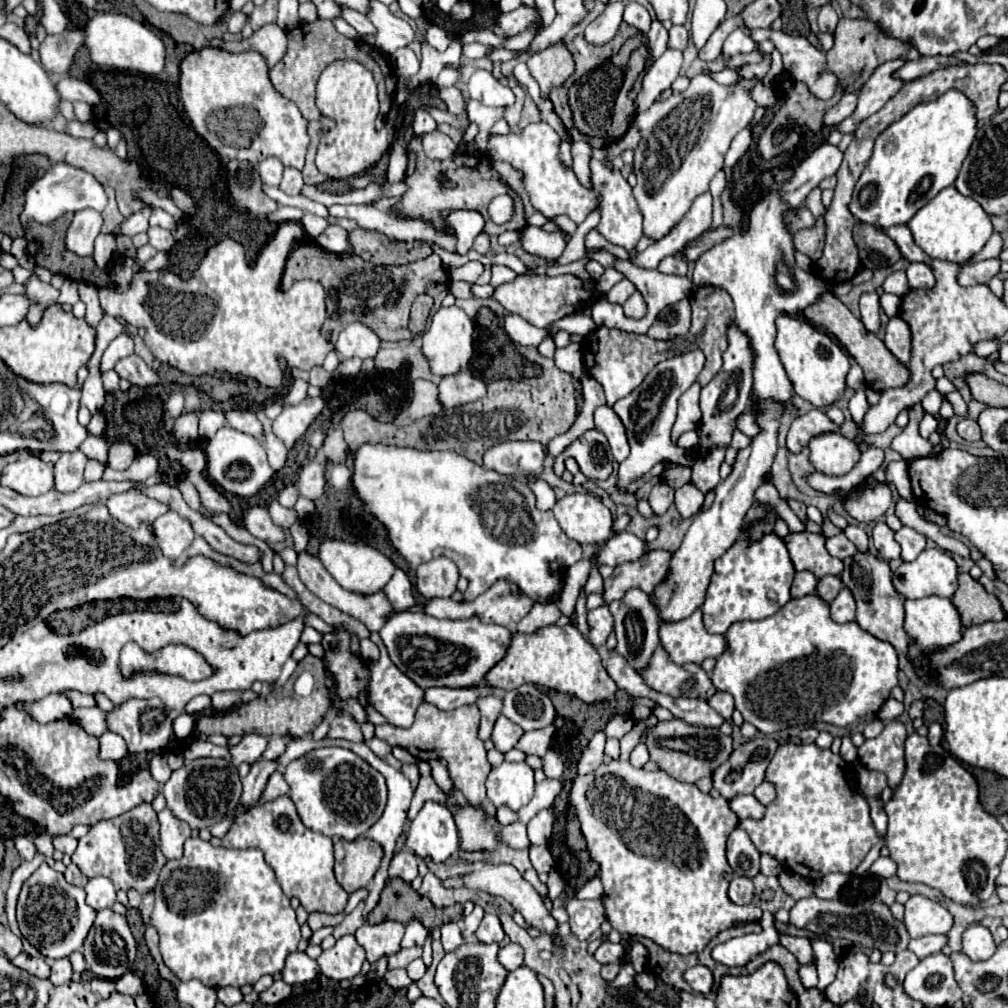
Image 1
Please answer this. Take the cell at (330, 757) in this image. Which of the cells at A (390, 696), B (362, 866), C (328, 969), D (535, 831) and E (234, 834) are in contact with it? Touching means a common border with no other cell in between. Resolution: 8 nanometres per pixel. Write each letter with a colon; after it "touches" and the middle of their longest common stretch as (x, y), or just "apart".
A: apart
B: touches (347, 839)
C: apart
D: apart
E: touches (303, 822)

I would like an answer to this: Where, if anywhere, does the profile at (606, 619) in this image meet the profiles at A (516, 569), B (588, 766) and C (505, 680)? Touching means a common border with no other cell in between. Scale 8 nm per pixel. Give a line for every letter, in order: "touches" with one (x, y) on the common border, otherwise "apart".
A: apart
B: apart
C: touches (591, 642)

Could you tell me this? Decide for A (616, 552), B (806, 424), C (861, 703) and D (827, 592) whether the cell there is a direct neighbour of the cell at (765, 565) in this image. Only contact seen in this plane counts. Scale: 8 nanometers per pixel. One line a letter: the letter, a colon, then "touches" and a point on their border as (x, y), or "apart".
A: apart
B: apart
C: touches (757, 619)
D: apart

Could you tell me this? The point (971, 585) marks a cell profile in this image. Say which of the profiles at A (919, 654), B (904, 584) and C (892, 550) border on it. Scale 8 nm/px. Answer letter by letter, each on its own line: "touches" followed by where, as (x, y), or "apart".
A: touches (957, 613)
B: touches (957, 586)
C: apart

